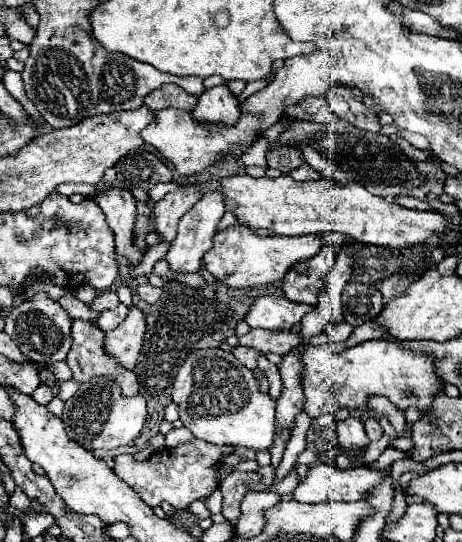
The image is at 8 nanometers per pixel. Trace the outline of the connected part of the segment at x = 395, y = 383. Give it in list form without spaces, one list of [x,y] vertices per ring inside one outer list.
[[[374,339],[360,343],[356,347],[344,349],[342,353],[332,353],[332,345],[308,345],[302,361],[304,361],[304,411],[316,419],[326,413],[334,413],[340,407],[348,409],[364,409],[368,399],[374,395],[382,395],[392,401],[402,413],[408,407],[414,407],[426,417],[432,407],[432,401],[438,393],[442,393],[444,379],[438,375],[436,357],[426,351],[412,351],[394,341]]]

